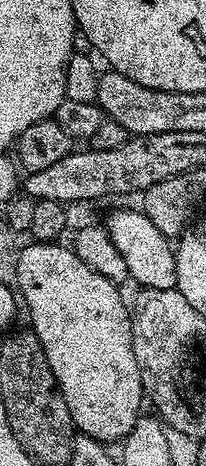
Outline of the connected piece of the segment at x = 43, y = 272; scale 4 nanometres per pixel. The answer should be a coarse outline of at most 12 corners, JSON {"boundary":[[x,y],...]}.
{"boundary":[[61,243],[17,257],[20,300],[74,430],[142,416],[133,319]]}

